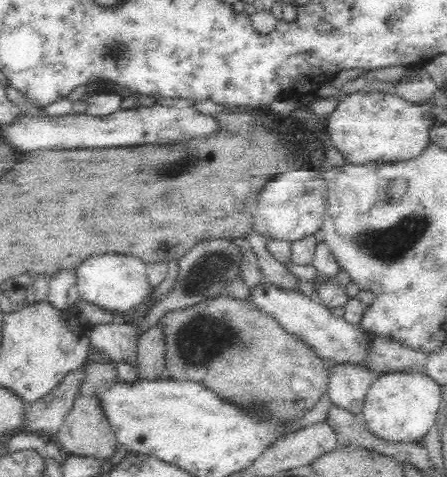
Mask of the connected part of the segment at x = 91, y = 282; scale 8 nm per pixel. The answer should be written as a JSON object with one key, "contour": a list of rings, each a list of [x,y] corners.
{"contour":[[[91,255],[83,263],[77,265],[77,287],[81,299],[90,301],[107,309],[120,312],[131,306],[143,303],[143,299],[150,294],[148,281],[144,272],[145,265],[137,257],[131,255]]]}

